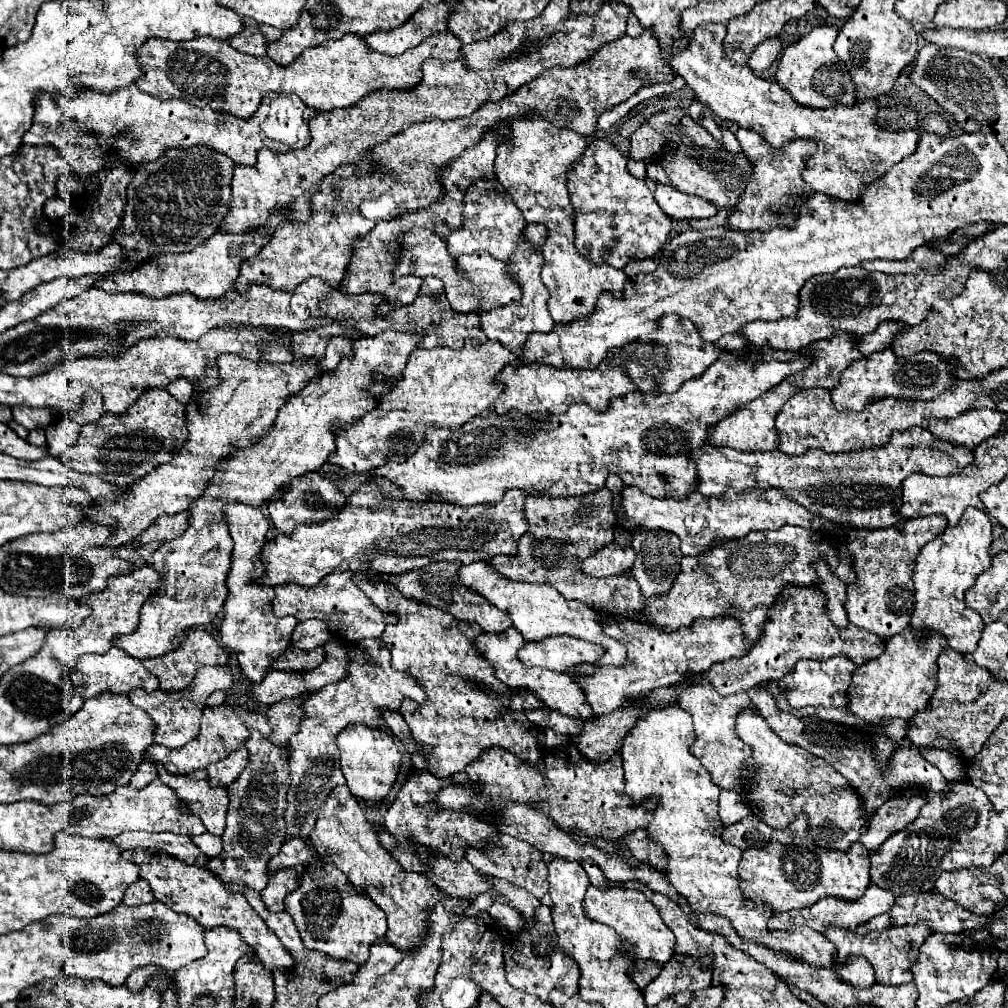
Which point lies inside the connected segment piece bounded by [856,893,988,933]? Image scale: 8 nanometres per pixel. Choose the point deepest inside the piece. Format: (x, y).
(936, 911)

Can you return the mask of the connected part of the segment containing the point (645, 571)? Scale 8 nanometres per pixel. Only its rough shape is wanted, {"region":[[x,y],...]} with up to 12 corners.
{"region":[[674,533],[634,535],[632,577],[644,599],[670,589],[680,573]]}

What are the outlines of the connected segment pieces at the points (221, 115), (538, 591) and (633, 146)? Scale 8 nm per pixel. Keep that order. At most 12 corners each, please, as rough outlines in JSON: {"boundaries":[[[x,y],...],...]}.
{"boundaries":[[[132,83],[42,93],[22,143],[80,177],[208,145],[236,165],[306,147],[308,109],[266,95],[250,119]],[[488,561],[458,579],[512,617],[526,641],[570,635],[606,649],[622,665],[624,645],[598,613],[550,585],[500,577]],[[642,125],[630,137],[630,157],[662,153],[664,135]]]}

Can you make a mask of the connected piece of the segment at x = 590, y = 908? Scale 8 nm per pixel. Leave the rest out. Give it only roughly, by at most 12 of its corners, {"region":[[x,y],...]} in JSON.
{"region":[[588,887],[584,911],[664,965],[672,931],[642,891]]}

